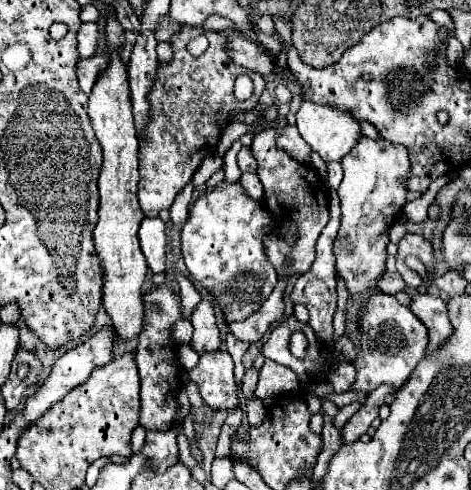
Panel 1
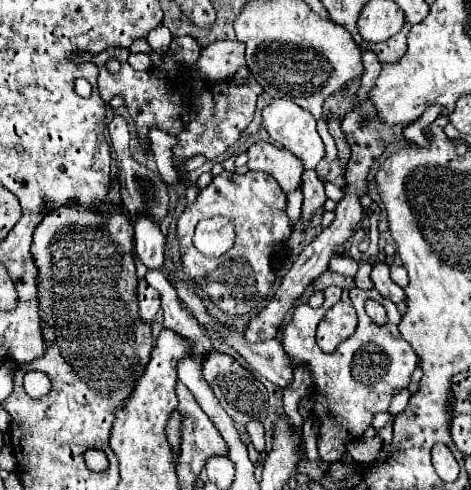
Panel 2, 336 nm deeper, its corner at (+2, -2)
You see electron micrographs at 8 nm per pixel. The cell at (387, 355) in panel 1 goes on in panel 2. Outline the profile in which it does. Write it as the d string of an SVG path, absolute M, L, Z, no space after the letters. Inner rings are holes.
M329 286L325 292L325 302L321 308L311 308L309 304L299 304L293 312L293 320L283 328L283 350L291 360L291 368L303 366L311 372L313 378L313 414L319 420L319 438L317 448L319 456L325 462L343 460L347 454L347 444L361 438L363 432L373 424L373 416L381 410L387 410L391 398L401 392L409 382L411 374L417 368L417 356L413 348L403 340L397 330L401 314L397 306L383 298L375 288L371 290L351 290L351 302L357 310L359 324L351 338L343 340L333 354L321 352L315 342L317 324L323 320L325 312L341 300L341 288ZM365 300L377 300L387 310L387 322L377 326L365 312Z

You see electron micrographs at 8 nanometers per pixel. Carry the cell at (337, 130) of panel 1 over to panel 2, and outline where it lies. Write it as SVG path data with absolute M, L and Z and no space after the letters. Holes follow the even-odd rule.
M271 100L263 112L263 128L269 132L269 136L275 140L275 144L279 144L281 148L293 152L301 162L303 162L304 168L307 170L313 170L319 160L325 156L325 146L323 146L323 140L321 136L317 134L317 120L311 116L311 112L299 108L295 102L291 100Z

